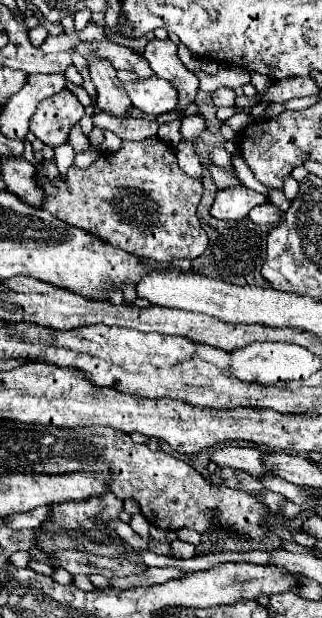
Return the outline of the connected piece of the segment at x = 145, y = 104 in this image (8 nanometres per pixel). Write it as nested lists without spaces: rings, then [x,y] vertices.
[[[152,76],[146,80],[122,82],[122,86],[124,90],[128,90],[132,104],[148,116],[158,116],[178,106],[178,90],[172,86],[172,82],[164,78]]]

